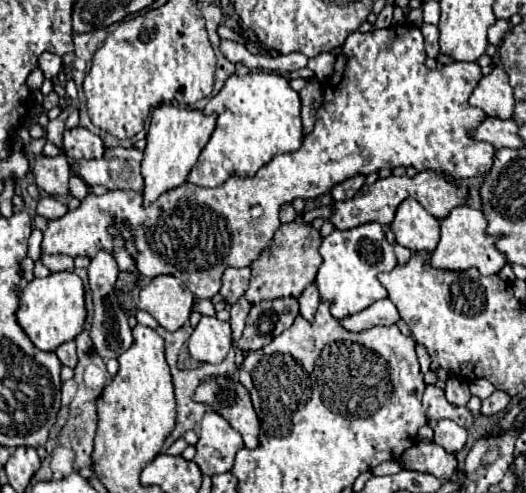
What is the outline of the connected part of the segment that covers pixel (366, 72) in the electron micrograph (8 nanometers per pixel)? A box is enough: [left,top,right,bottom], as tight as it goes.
[41,22,495,298]

